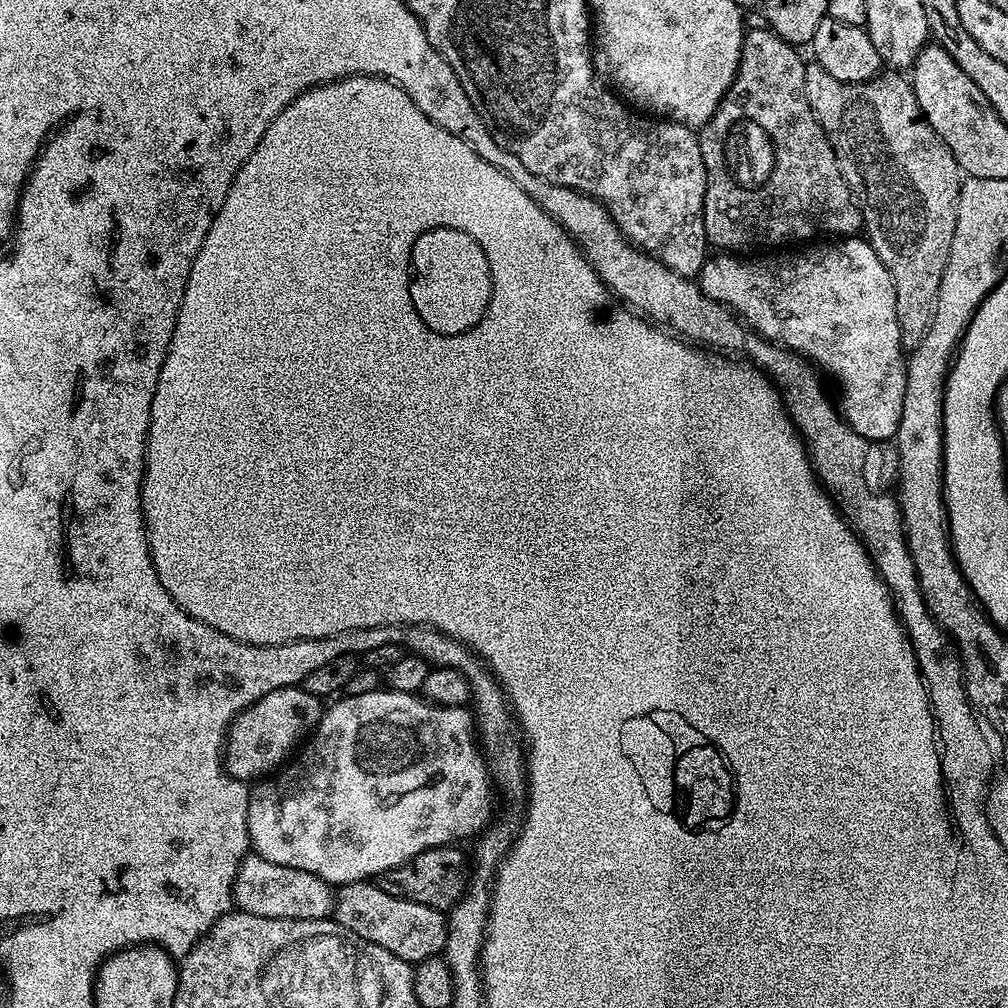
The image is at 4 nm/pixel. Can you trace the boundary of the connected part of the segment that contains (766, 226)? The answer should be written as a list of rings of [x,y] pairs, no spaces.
[[[749,27],[744,33],[742,42],[742,54],[736,76],[732,79],[732,85],[721,98],[720,105],[714,110],[714,114],[703,128],[699,129],[700,149],[702,150],[702,162],[706,166],[706,178],[708,189],[704,195],[704,232],[708,236],[708,243],[713,249],[723,250],[728,254],[740,254],[744,248],[752,248],[755,244],[792,244],[795,240],[808,240],[811,236],[816,238],[852,238],[861,231],[864,215],[856,204],[856,197],[848,188],[844,175],[836,161],[836,152],[832,149],[832,143],[828,136],[820,129],[816,116],[812,113],[810,102],[806,98],[806,60],[799,56],[797,49],[787,40],[777,36],[767,27]]]

